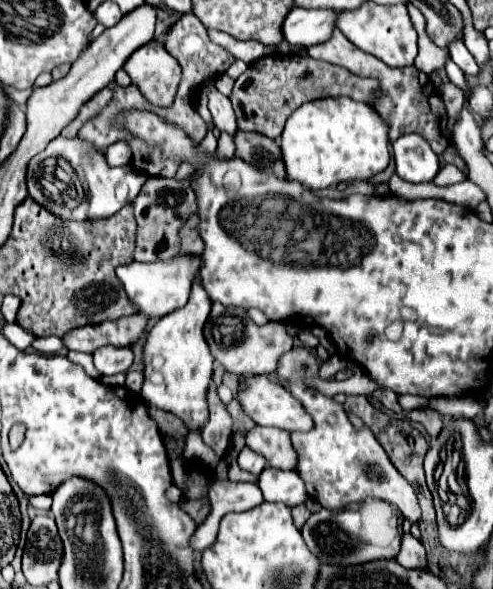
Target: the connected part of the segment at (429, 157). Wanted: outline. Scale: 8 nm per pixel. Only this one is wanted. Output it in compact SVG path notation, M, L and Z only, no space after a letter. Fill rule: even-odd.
M412 133L402 135L392 143L394 147L394 163L396 173L410 183L424 183L432 181L440 169L438 155L430 149L424 137Z

